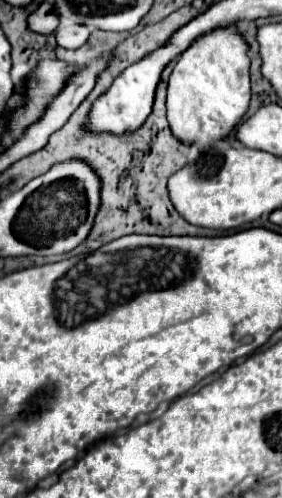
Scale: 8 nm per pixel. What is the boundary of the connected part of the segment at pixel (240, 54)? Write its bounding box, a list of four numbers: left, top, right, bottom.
[168,25,250,147]

